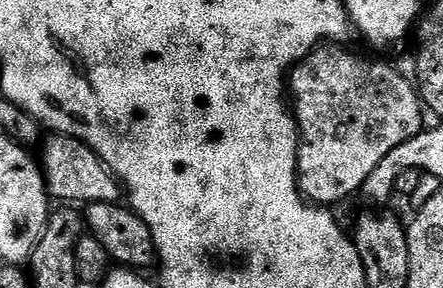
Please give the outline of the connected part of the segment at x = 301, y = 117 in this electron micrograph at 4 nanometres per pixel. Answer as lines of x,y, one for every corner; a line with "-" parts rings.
321,45
315,51
296,64
290,72
290,103
294,108
294,118
300,133
300,155
296,159
296,170
300,180
300,193
305,199
317,205
333,205
332,203
340,203
343,199
348,199
352,194
359,192
364,186
366,177
370,177
370,173
374,173
374,168
386,158
386,153
398,149
398,145
402,145
406,141
410,141
410,137
414,137
425,126
424,115
425,108
422,106
422,100
418,94
417,88
414,86
413,80
408,79
400,71
395,71
388,63
379,63
376,59
363,59
360,55
355,55
352,51
347,51
344,45

